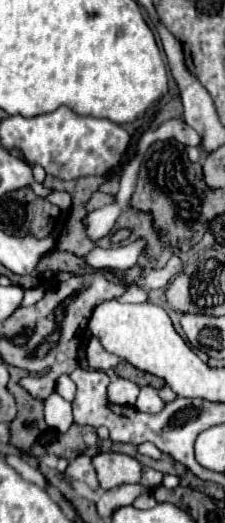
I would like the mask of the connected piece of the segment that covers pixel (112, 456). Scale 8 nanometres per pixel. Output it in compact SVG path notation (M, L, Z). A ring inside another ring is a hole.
M100 452L92 456L92 464L98 474L102 490L110 490L122 484L134 484L142 478L142 466L136 458L120 452Z

